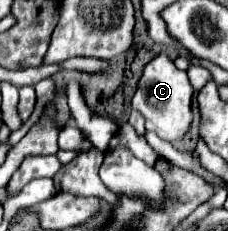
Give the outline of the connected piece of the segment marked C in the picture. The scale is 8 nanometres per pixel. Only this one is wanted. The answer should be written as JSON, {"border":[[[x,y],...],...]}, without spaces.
{"border":[[[161,51],[145,65],[137,91],[133,95],[131,107],[145,115],[145,119],[147,119],[145,127],[149,131],[155,131],[165,141],[177,141],[177,139],[183,139],[183,135],[187,133],[187,129],[193,121],[191,97],[193,97],[193,87],[187,79],[187,73],[177,69],[173,59],[165,51]]]}

